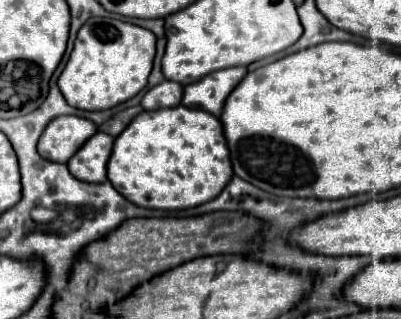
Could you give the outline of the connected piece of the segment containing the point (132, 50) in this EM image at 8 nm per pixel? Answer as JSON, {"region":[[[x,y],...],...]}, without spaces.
{"region":[[[93,17],[85,23],[75,39],[75,49],[59,77],[59,89],[65,101],[77,109],[103,111],[135,97],[145,85],[153,69],[155,35],[139,25]]]}

